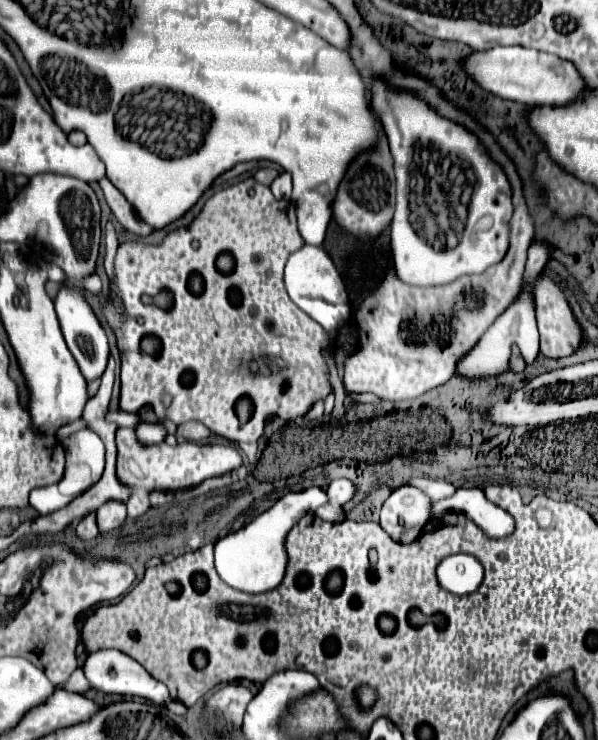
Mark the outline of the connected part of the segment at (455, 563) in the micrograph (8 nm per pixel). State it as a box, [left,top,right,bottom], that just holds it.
[436,554,484,596]

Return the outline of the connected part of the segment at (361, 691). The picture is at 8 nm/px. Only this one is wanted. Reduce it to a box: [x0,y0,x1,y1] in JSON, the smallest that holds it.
[358,686,376,710]

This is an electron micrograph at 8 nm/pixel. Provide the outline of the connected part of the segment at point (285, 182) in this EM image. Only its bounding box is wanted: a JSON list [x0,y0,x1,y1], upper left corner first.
[270,172,292,200]

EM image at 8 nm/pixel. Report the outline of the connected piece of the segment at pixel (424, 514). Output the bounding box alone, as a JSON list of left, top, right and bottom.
[380,486,432,540]

